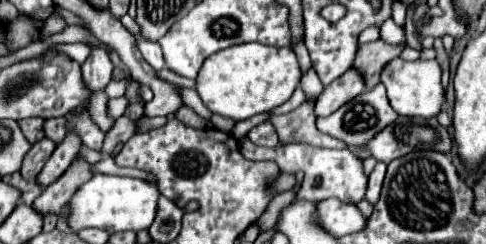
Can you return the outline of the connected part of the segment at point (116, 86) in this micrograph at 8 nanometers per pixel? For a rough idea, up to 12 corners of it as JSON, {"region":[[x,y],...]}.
{"region":[[129,77],[111,80],[105,88],[109,98],[125,95]]}

